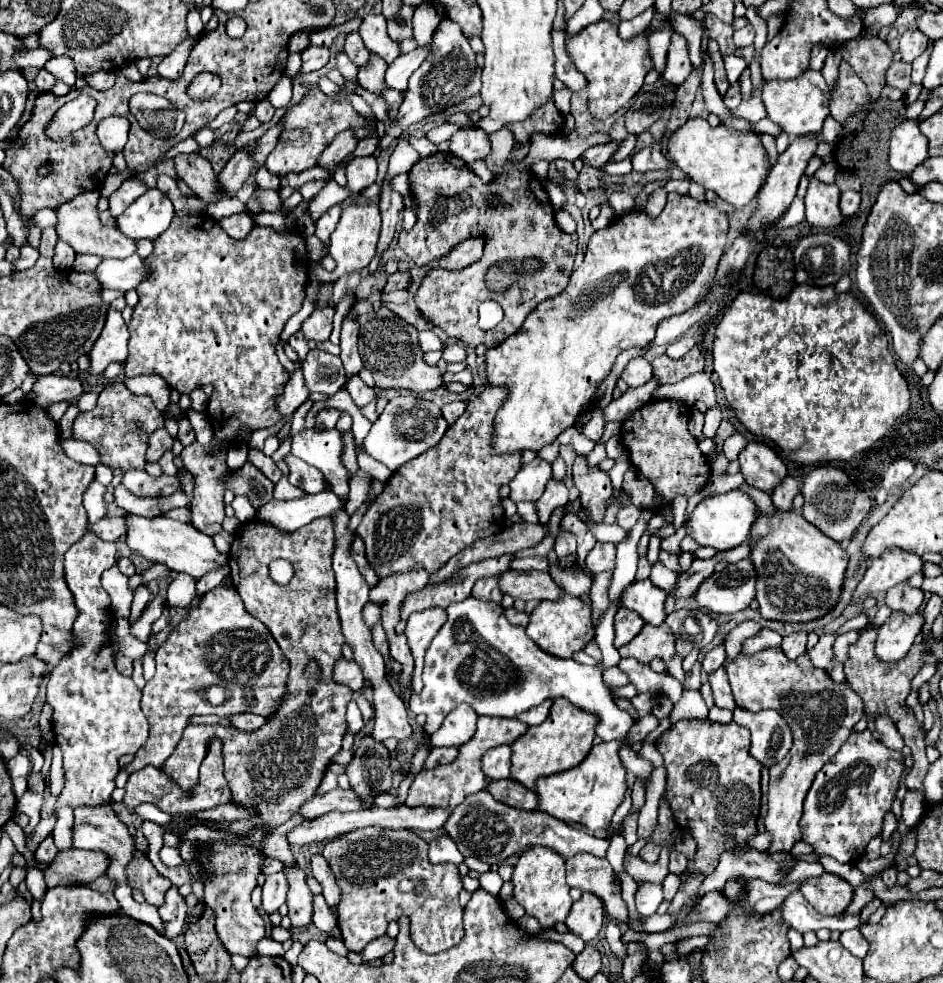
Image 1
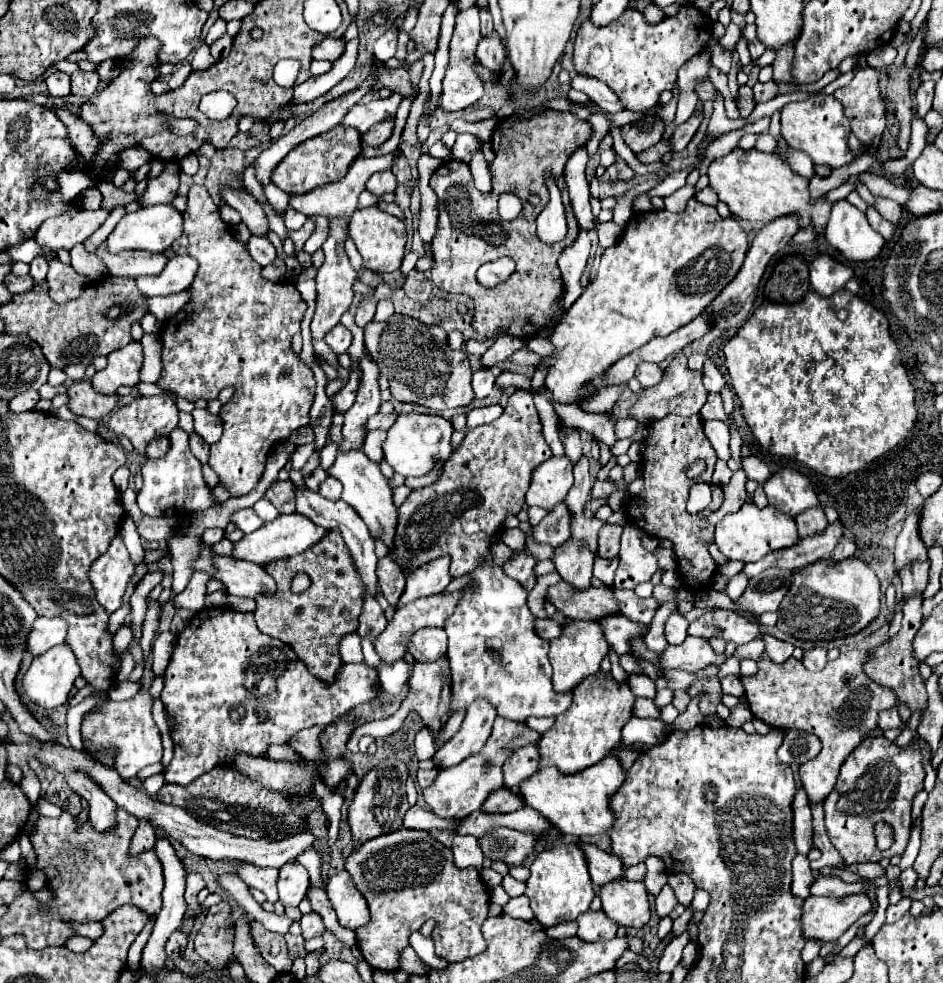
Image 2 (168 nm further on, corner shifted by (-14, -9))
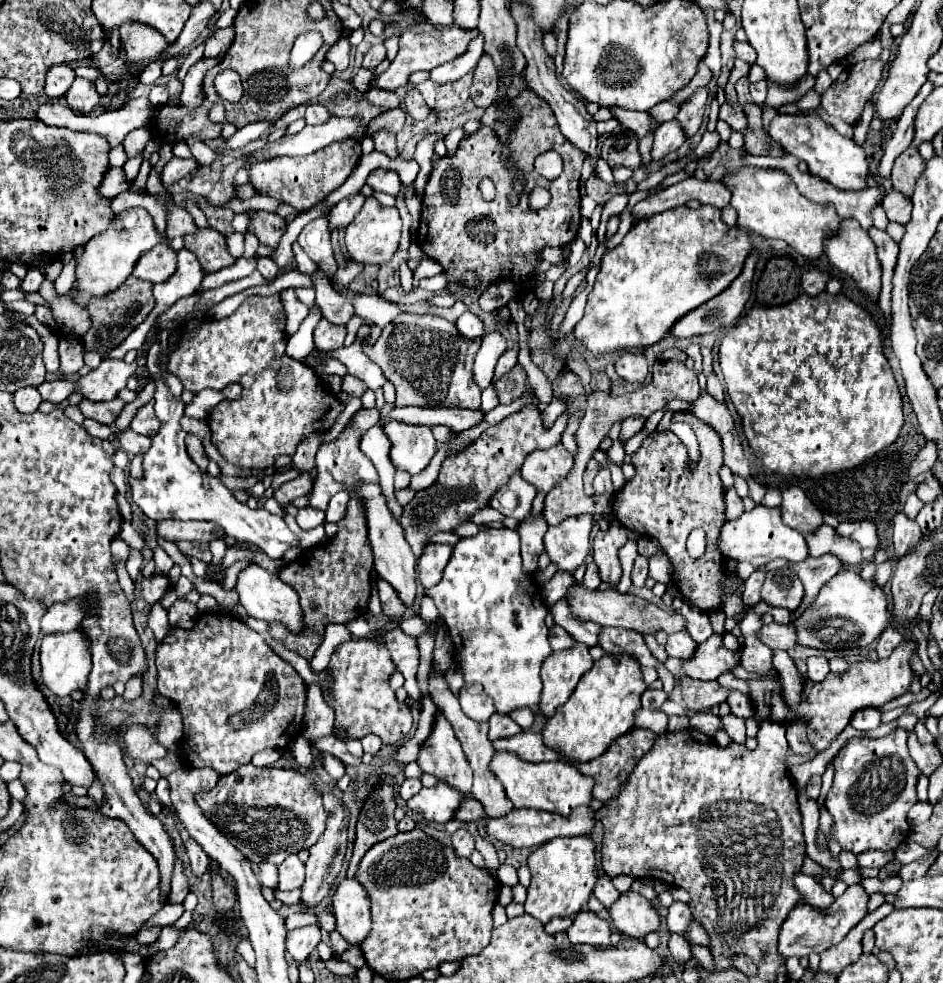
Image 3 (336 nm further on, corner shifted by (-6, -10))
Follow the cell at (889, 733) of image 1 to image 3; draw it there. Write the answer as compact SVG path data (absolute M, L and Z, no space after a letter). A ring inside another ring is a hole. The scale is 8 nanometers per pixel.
M870 707L856 711L854 719L852 719L852 727L856 727L856 729L876 729L880 723L882 723L882 711L870 709Z

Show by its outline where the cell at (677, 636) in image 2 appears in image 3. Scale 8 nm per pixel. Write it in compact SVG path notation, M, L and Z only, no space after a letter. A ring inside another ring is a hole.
M676 631L676 633L668 635L668 641L666 641L664 647L666 647L666 653L670 657L688 659L696 649L696 641L692 641L688 631Z

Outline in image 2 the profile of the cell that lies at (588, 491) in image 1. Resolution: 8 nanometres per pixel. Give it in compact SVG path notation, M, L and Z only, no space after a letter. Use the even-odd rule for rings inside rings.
M606 524L598 532L598 556L602 558L616 558L620 550L620 536L624 526L618 524Z

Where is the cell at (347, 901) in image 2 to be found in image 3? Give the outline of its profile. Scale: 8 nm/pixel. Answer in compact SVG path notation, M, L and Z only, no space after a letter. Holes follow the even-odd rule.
M344 879L332 897L336 931L350 941L360 945L370 931L370 899L366 889L356 879Z

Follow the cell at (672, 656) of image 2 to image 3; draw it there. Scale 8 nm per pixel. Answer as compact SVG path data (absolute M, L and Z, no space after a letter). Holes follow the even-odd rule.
M712 635L708 641L696 645L696 651L690 659L682 661L682 669L692 679L712 681L718 679L718 675L730 671L736 667L738 661L734 657L734 651L728 651L722 647L722 635Z

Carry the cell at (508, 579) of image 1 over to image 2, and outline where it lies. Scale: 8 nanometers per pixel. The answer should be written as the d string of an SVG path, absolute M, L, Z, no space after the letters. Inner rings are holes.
M558 582L548 590L548 600L554 602L558 612L572 620L600 620L620 614L610 586L590 586L586 590L580 590L568 582Z

